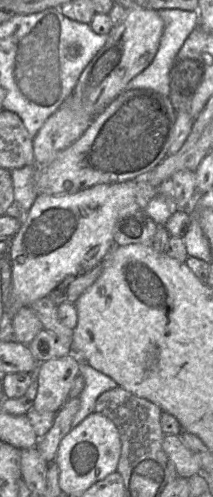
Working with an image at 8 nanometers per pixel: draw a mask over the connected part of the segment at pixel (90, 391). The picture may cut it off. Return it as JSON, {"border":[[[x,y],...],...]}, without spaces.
{"border":[[[82,360],[79,366],[79,374],[84,378],[85,386],[79,396],[80,408],[74,416],[72,428],[95,412],[95,404],[101,394],[118,386],[112,378],[99,372]]]}

